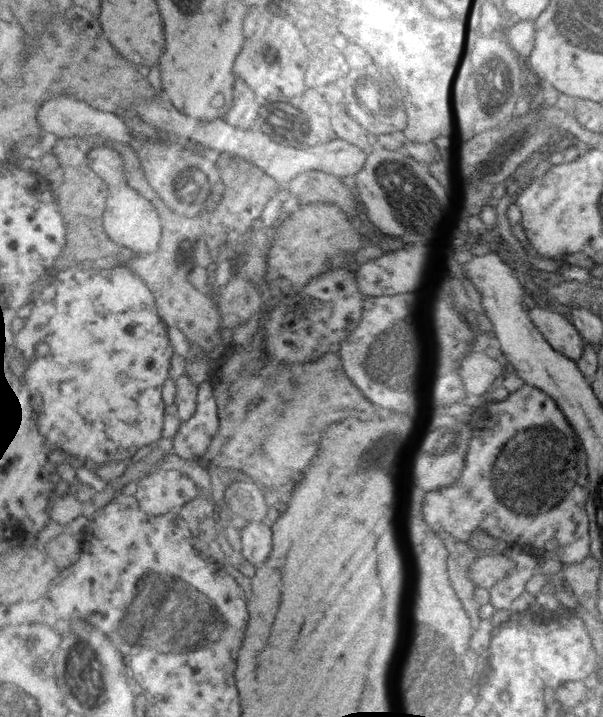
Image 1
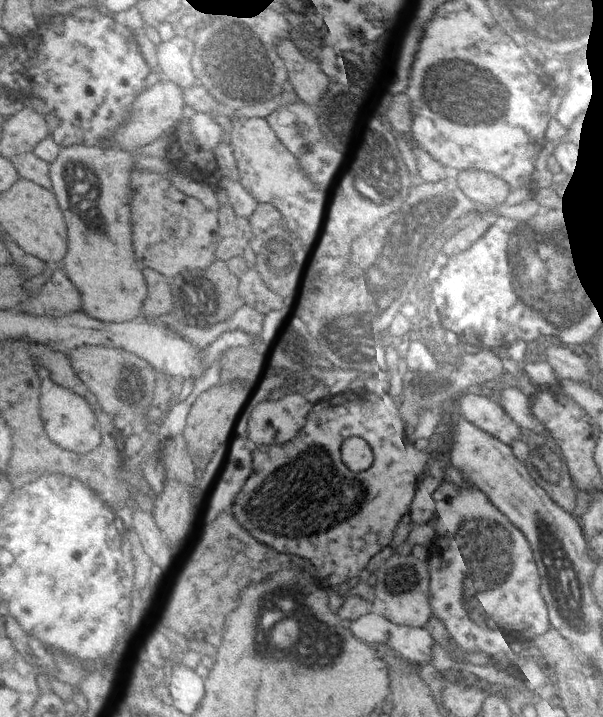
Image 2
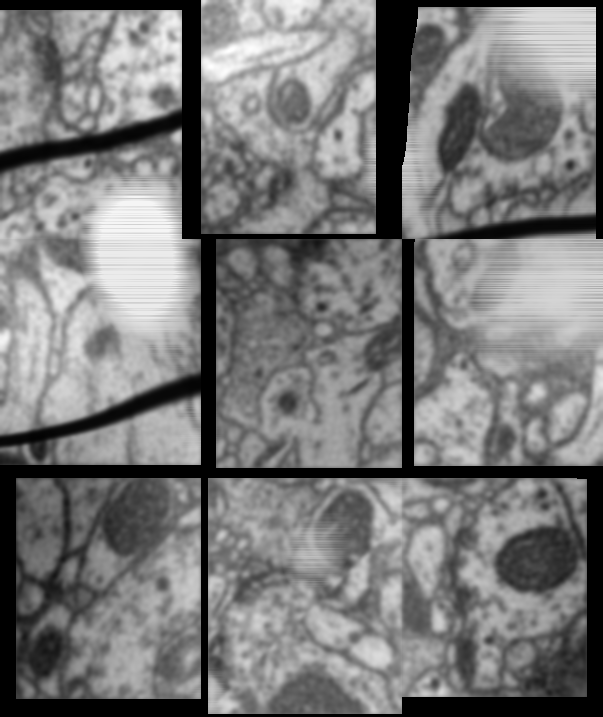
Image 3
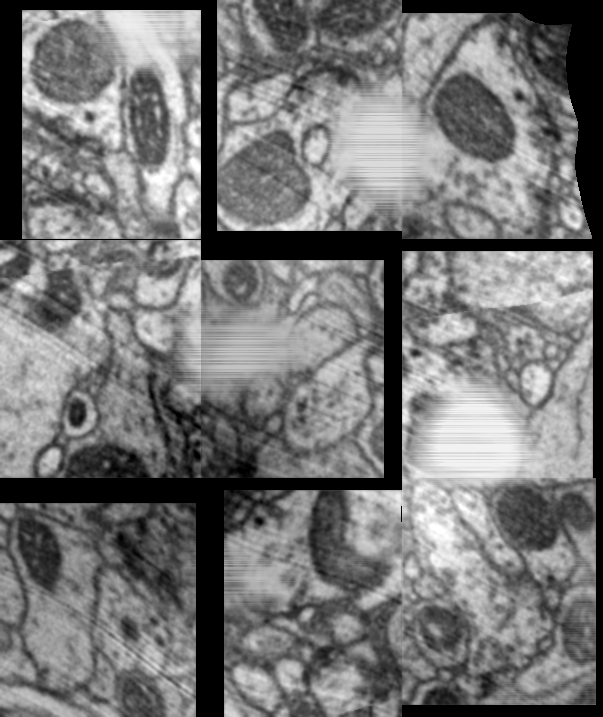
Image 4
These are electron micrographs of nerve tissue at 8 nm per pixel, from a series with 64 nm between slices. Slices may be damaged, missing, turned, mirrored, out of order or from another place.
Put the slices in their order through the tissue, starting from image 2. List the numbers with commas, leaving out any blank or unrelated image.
2, 4, 1, 3

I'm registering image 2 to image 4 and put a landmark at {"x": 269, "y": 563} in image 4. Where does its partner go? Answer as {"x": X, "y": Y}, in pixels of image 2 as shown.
{"x": 476, "y": 300}

